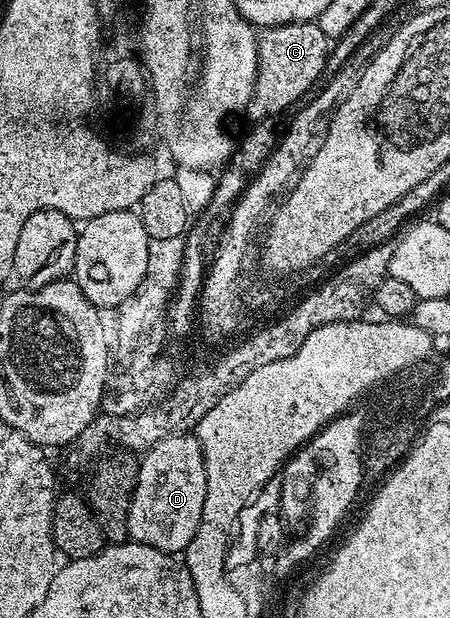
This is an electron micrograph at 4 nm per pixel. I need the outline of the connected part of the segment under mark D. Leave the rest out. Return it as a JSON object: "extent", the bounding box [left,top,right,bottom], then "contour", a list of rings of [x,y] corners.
{"extent":[126,432,205,556],"contour":[[[191,432],[169,436],[168,439],[158,440],[148,450],[142,451],[135,491],[127,508],[126,533],[132,542],[140,542],[146,546],[164,550],[168,556],[182,555],[199,530],[204,505],[205,460],[198,437]]]}

